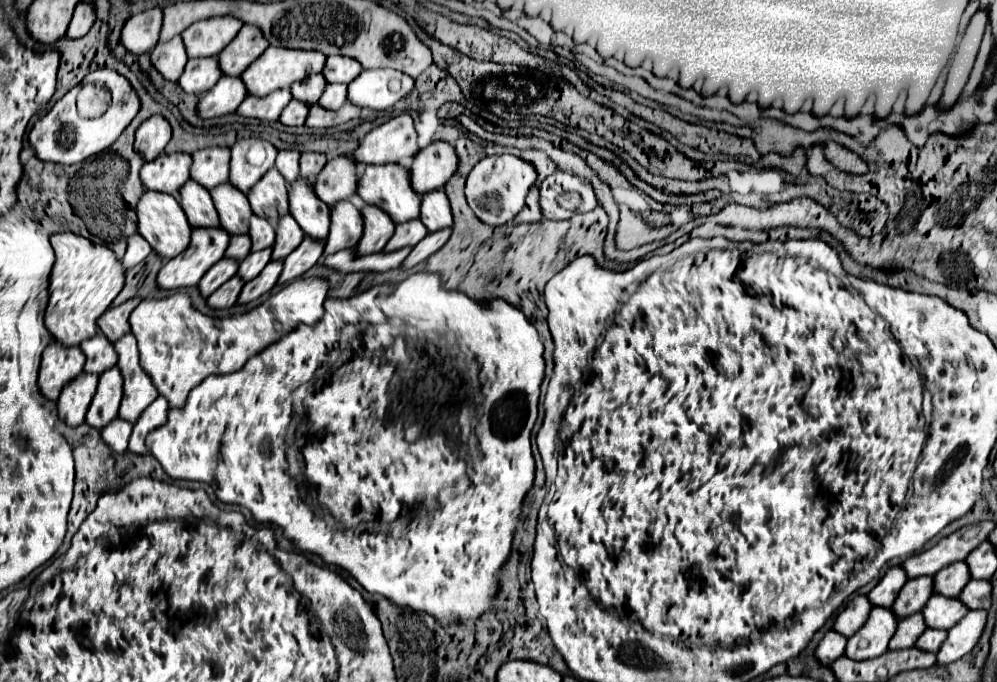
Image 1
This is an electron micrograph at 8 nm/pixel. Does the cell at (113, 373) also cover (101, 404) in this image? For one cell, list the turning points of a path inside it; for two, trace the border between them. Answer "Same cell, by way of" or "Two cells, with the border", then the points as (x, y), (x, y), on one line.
Same cell, by way of (105, 389)

